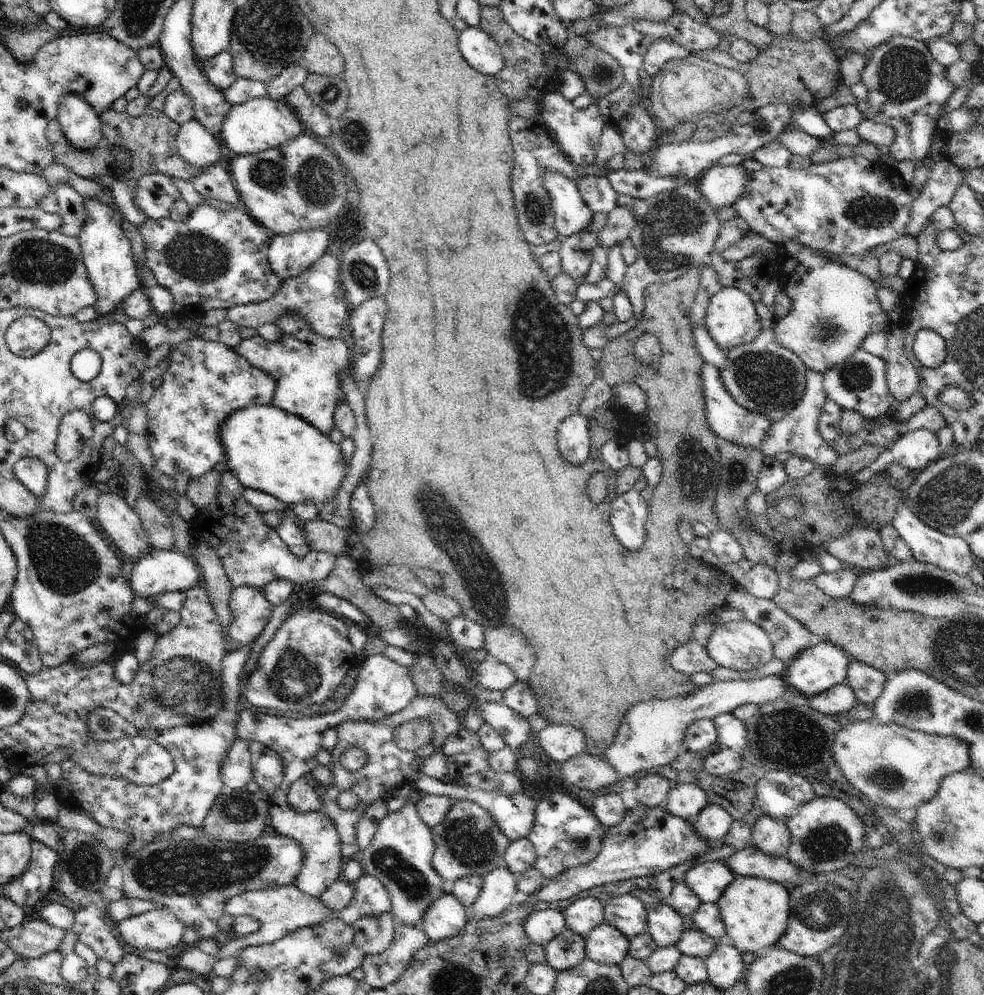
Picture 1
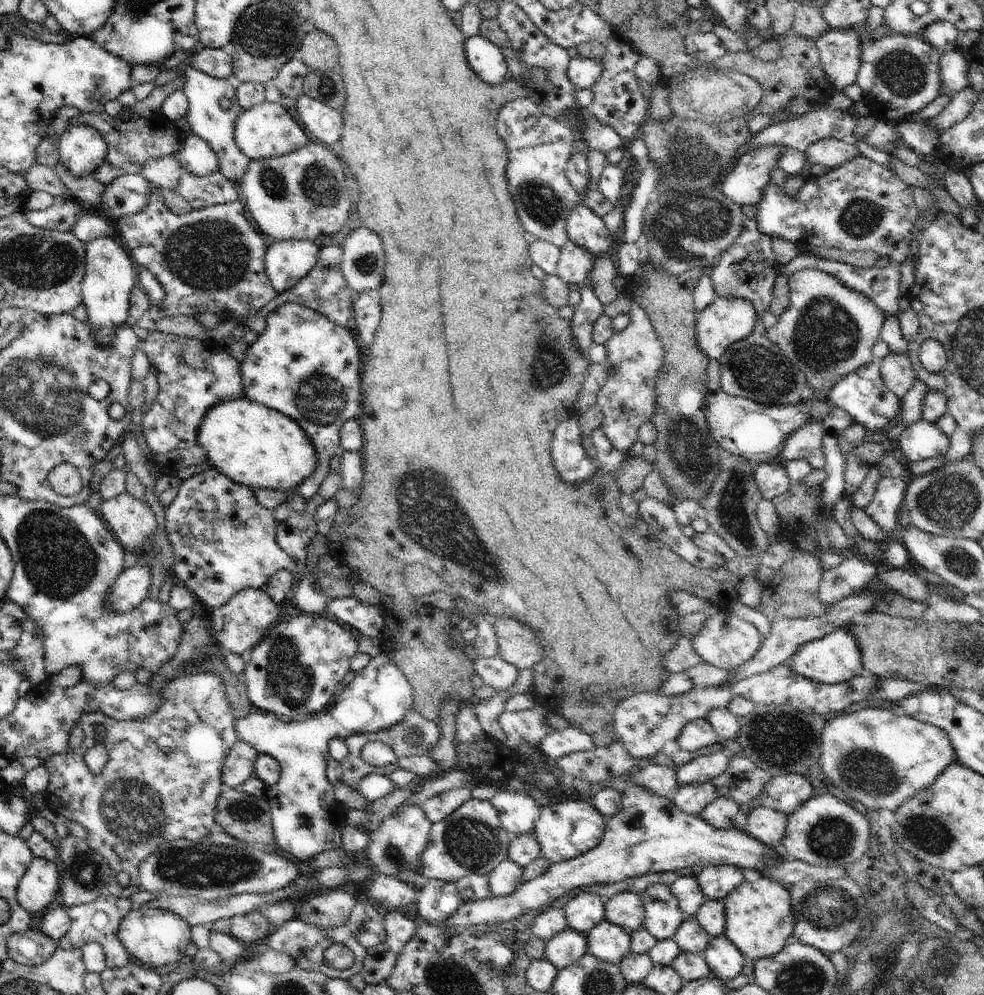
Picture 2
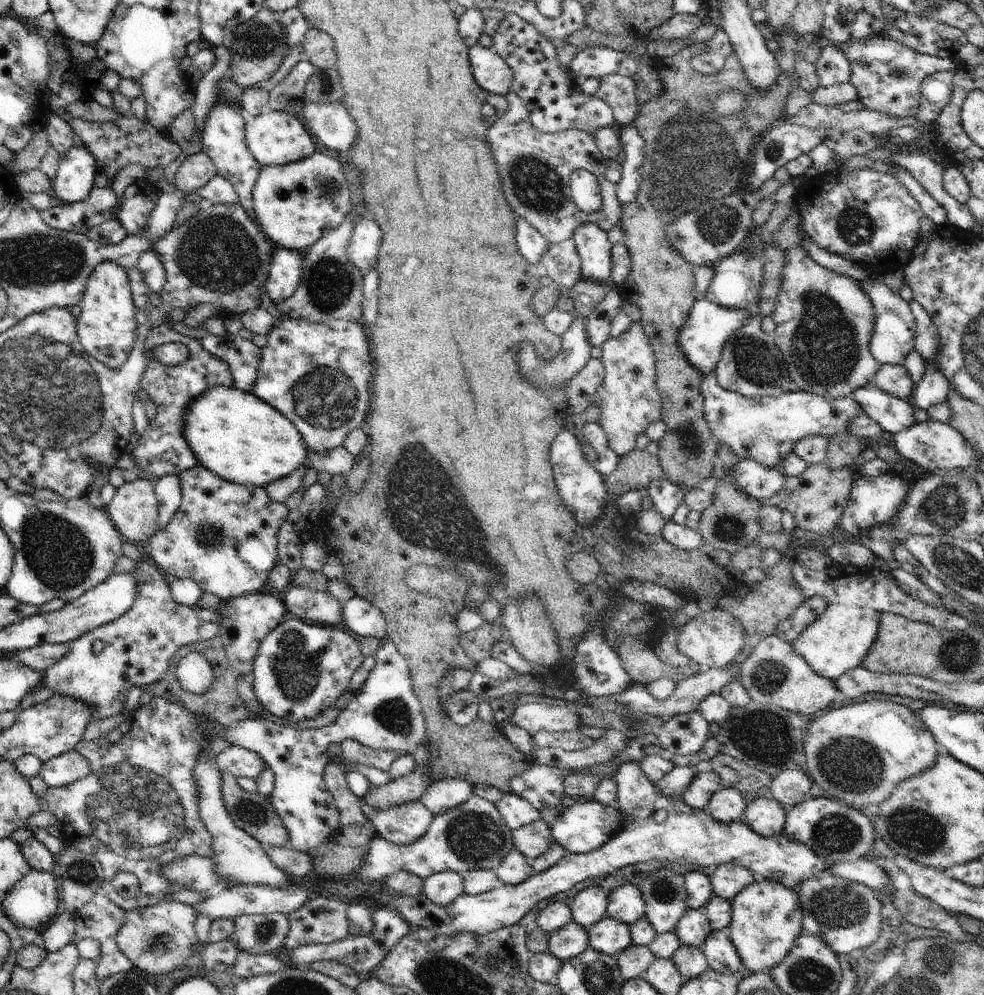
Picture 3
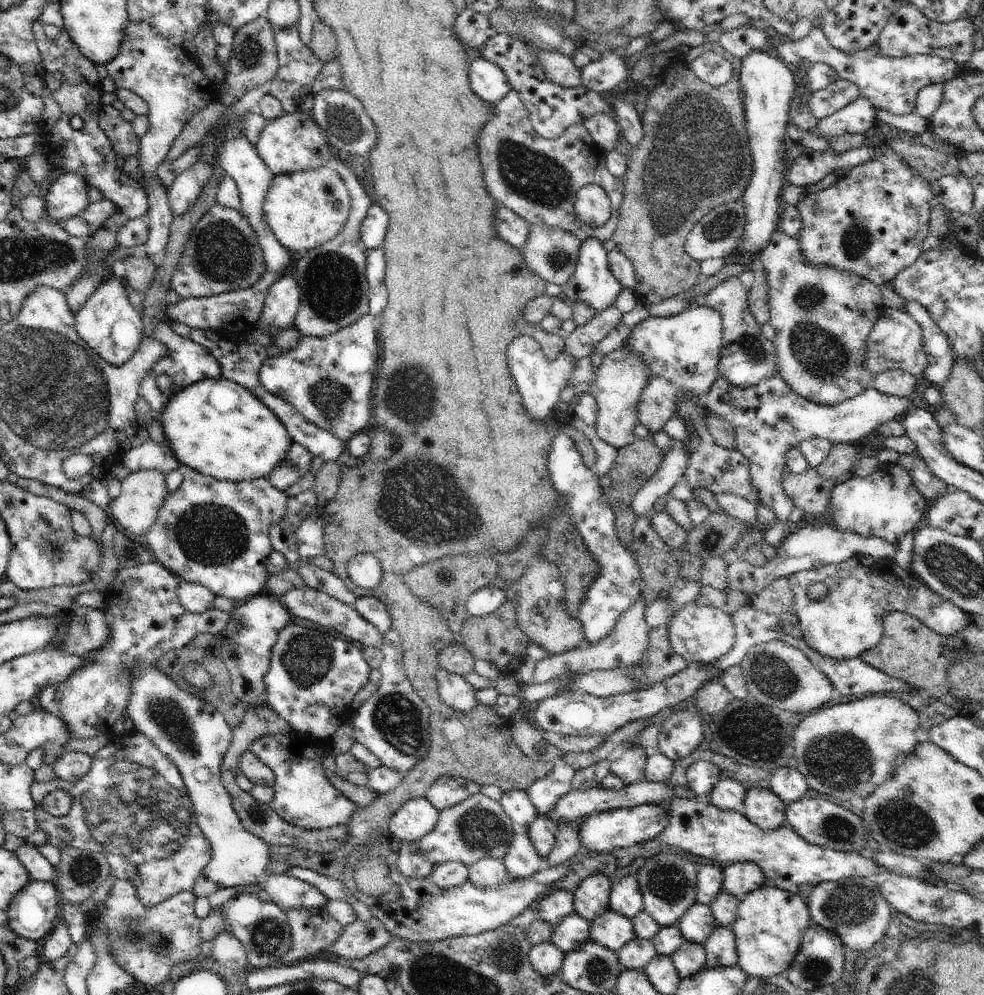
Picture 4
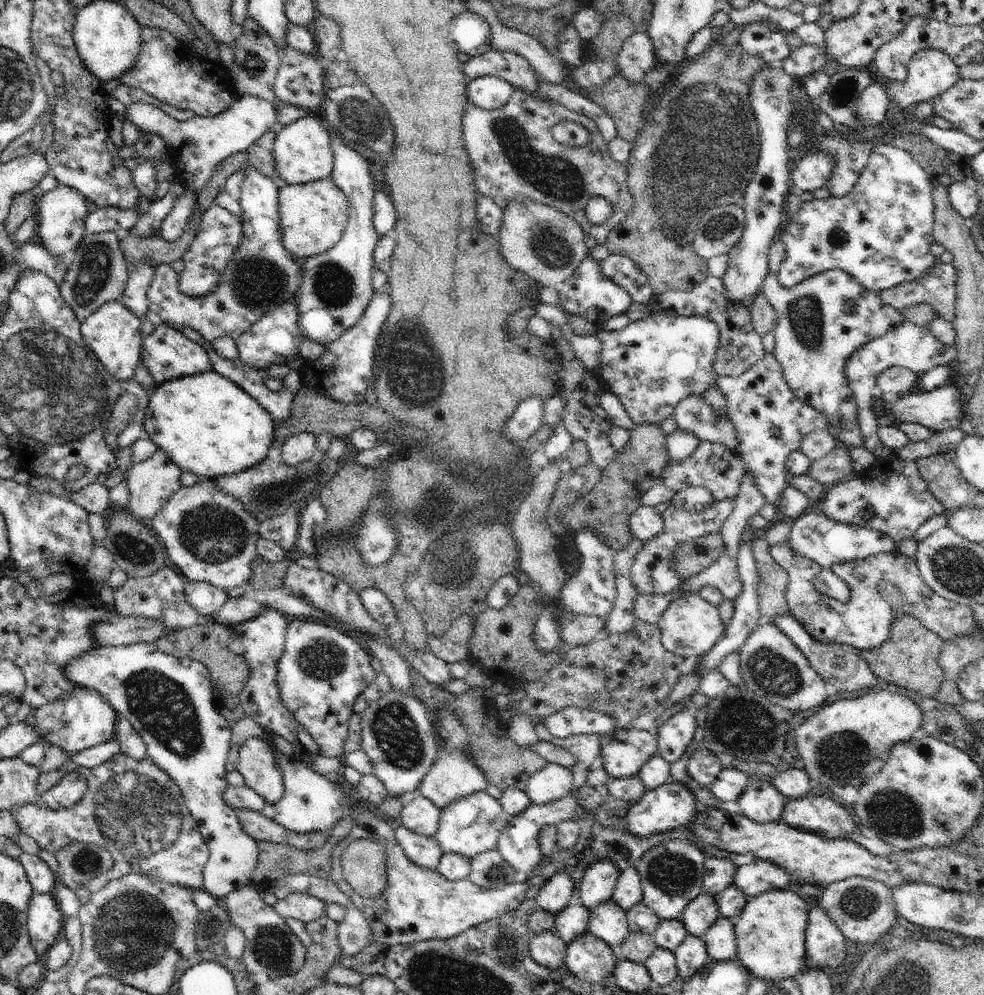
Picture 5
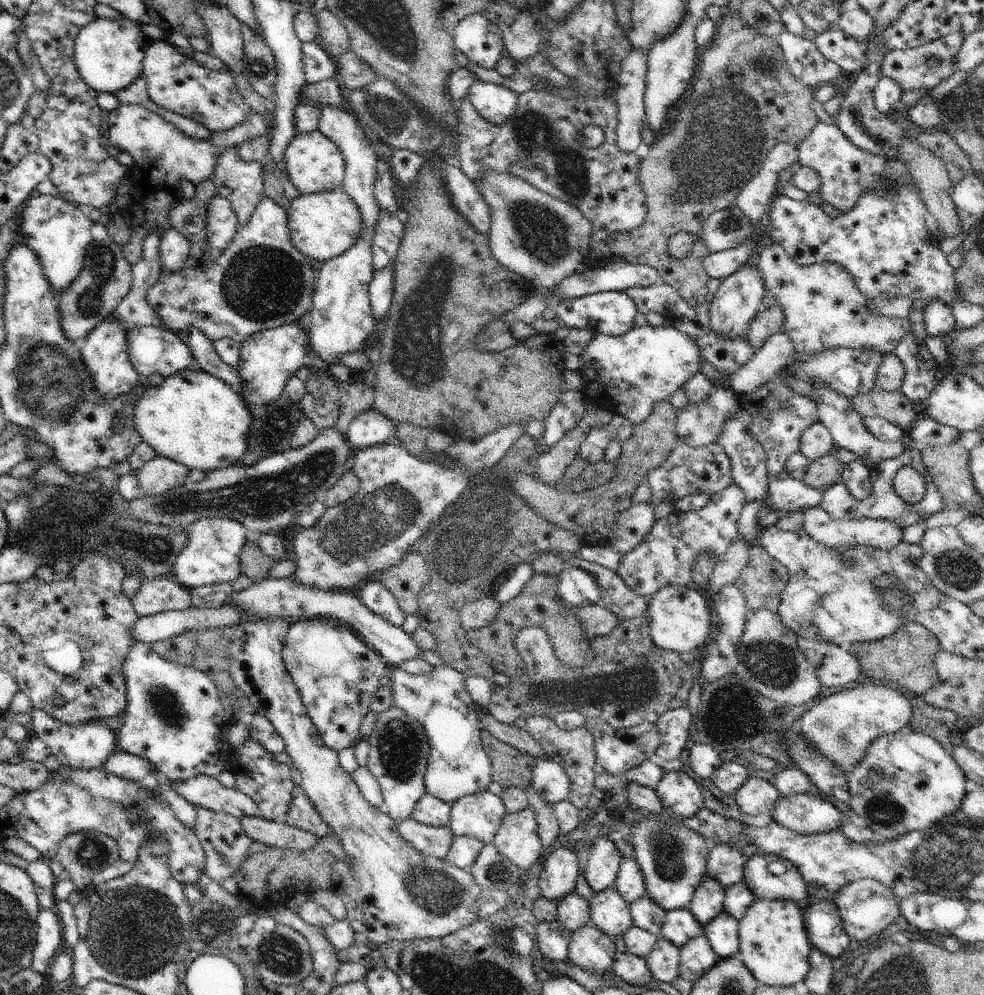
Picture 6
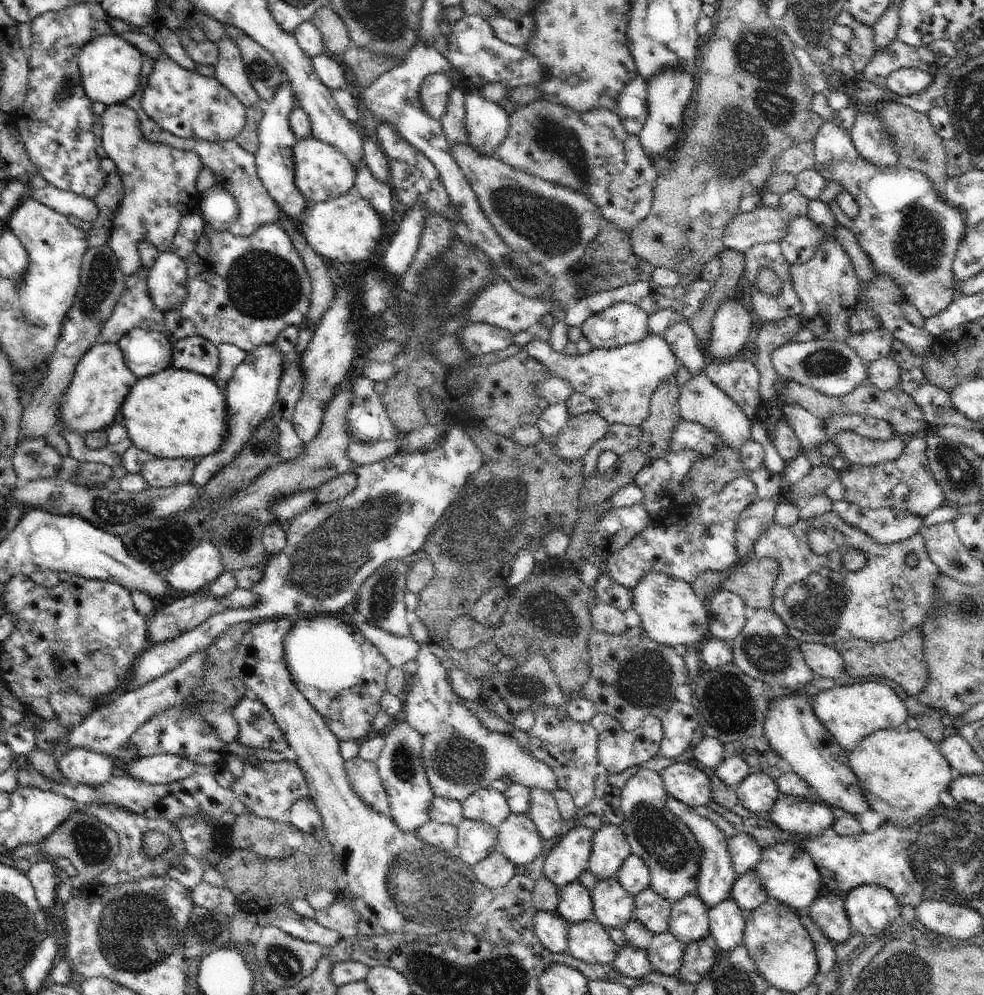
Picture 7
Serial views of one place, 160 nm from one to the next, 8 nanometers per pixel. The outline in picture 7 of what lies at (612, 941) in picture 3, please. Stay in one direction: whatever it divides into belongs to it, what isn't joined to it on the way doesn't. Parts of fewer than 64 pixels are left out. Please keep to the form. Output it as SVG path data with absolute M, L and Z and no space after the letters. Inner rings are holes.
M616 875L599 880L590 890L593 913L597 921L607 930L622 928L632 920L634 912L634 897L622 888Z

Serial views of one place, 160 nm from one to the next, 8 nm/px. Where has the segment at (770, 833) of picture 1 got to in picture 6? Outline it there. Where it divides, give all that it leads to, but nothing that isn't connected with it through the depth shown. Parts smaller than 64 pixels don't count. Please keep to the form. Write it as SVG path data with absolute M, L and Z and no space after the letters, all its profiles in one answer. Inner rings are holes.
M749 777L735 792L735 801L746 814L771 815L781 797L779 790L767 779Z

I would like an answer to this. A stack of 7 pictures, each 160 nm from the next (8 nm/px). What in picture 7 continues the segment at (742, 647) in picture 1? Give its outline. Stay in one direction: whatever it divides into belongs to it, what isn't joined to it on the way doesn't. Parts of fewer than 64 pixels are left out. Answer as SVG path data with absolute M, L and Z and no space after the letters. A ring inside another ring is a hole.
M650 571L631 588L631 608L636 610L641 618L640 626L648 636L658 644L699 645L709 636L709 609L694 592L691 583L667 575Z

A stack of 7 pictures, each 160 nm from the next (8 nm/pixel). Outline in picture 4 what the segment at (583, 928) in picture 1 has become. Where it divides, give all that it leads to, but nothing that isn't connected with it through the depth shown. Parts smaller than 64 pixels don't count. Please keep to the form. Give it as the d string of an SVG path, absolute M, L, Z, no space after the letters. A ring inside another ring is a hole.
M603 872L589 874L578 886L573 900L574 911L589 922L609 908L609 898L614 886Z

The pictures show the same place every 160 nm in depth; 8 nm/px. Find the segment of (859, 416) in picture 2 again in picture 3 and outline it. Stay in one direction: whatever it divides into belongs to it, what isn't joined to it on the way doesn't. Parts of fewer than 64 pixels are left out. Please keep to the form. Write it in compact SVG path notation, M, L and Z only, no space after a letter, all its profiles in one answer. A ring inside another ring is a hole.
M873 381L858 387L849 396L857 400L863 412L876 421L884 431L895 435L918 424L910 400L902 400L885 393Z

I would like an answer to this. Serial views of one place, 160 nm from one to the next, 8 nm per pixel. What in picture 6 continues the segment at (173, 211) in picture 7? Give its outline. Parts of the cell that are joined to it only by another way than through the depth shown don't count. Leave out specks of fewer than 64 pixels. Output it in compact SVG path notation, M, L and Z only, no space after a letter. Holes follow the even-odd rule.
M118 105L108 114L109 144L119 152L126 152L133 158L128 177L131 183L129 215L131 219L131 235L129 241L121 246L124 258L132 265L141 259L141 244L144 237L157 227L160 236L172 229L168 212L175 202L182 200L180 182L188 180L198 186L201 182L211 180L217 163L218 147L220 153L228 147L237 148L242 142L252 137L268 134L271 127L269 117L251 111L248 118L229 131L222 131L215 143L210 141L193 141L187 139L175 127L166 122L161 116L140 105Z

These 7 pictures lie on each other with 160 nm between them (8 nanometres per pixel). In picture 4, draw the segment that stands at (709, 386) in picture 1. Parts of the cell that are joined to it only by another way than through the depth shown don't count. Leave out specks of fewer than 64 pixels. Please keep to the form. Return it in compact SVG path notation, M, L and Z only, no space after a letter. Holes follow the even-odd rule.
M778 373L748 388L734 386L725 376L719 374L707 396L708 410L733 426L734 449L739 450L749 460L751 485L758 491L758 500L775 512L776 521L764 528L764 539L776 548L785 539L784 532L788 528L790 513L795 507L792 497L783 489L789 450L816 437L831 440L833 443L856 445L861 440L866 441L869 434L880 425L900 419L913 408L908 397L884 394L872 386L839 405L819 405L798 396Z

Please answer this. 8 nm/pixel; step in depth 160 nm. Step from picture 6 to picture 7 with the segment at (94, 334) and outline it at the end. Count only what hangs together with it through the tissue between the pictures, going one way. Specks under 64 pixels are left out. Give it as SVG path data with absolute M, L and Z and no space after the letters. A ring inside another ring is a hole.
M94 343L76 365L64 402L59 406L59 420L82 438L88 432L107 432L119 420L121 406L136 381L136 376L126 366L123 352L117 344Z

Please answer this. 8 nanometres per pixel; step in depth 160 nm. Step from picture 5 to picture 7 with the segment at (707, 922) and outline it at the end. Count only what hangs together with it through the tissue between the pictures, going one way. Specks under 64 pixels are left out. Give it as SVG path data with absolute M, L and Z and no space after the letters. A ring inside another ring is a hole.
M670 797L666 805L690 830L694 833L696 840L702 849L702 860L700 861L699 879L696 894L704 901L704 904L711 909L720 904L723 900L731 897L731 890L736 880L737 872L733 867L733 860L729 853L728 841L722 829L712 822L708 817L701 815L698 808L685 805L679 800Z

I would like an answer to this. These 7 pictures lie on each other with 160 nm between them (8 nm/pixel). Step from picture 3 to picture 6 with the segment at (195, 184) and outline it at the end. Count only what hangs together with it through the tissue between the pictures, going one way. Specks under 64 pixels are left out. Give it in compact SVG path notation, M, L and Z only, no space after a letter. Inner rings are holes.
M176 229L164 232L159 244L161 270L176 273L184 268L184 262L190 254L190 242Z

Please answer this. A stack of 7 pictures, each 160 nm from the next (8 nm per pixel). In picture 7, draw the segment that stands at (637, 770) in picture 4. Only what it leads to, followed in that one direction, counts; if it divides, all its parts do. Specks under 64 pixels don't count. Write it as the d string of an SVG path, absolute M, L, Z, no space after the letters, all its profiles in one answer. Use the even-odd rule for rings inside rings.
M599 712L590 723L599 730L598 760L610 774L619 775L627 768L640 768L640 764L656 758L663 737L662 718L660 714L646 716L644 720L630 732L626 732L621 724L608 713Z

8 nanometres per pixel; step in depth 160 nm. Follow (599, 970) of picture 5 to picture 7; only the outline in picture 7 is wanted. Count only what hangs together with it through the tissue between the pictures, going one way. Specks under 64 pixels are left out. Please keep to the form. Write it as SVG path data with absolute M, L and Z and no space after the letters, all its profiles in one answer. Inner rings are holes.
M582 921L571 925L567 952L587 963L613 962L619 947L613 943L608 930L598 921Z

